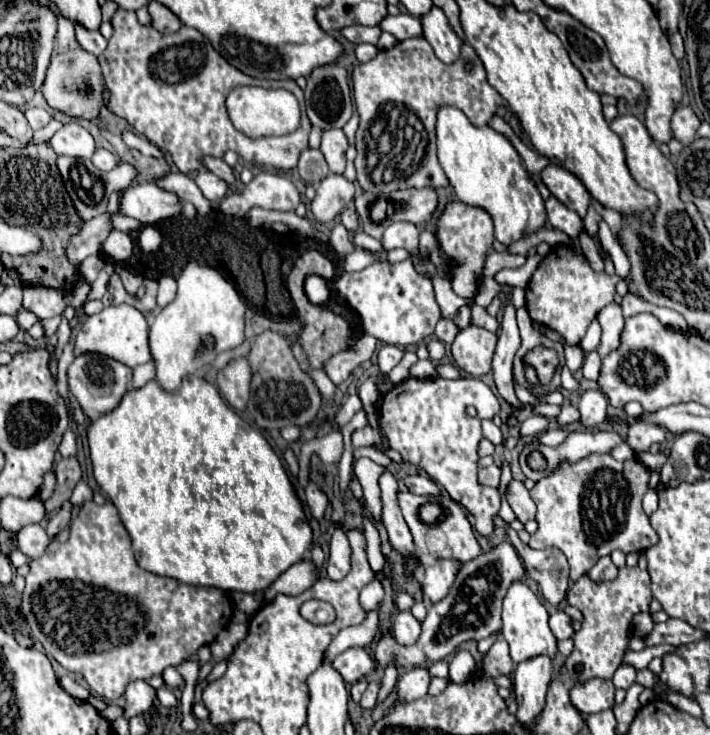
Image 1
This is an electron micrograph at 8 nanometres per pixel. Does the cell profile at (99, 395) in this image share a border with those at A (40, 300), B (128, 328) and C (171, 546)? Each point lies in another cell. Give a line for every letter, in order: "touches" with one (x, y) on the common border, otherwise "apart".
A: apart
B: touches (107, 356)
C: touches (113, 408)

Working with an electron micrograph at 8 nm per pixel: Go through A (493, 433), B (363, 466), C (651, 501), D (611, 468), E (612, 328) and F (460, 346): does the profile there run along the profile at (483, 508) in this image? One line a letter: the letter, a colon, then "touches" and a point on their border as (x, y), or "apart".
A: touches (481, 425)
B: apart
C: apart
D: apart
E: apart
F: touches (471, 375)

